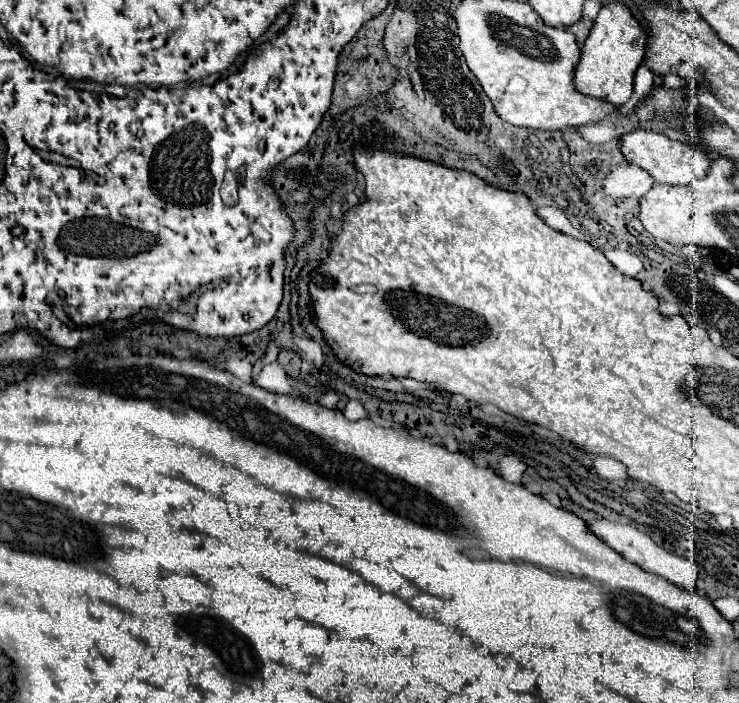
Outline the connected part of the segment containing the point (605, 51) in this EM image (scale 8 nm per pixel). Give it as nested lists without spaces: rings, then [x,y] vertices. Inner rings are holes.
[[[608,2],[598,12],[590,36],[582,46],[582,58],[576,68],[578,92],[606,100],[614,106],[624,106],[632,96],[632,84],[636,68],[642,64],[646,54],[646,30],[634,18],[632,10],[622,2]]]

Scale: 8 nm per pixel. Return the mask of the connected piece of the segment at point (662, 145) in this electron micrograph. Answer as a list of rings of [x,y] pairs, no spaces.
[[[634,130],[622,136],[622,154],[626,160],[642,170],[646,170],[656,182],[662,184],[690,184],[694,180],[700,180],[708,174],[710,168],[710,156],[698,146],[670,140],[664,134],[652,132],[652,130]]]

